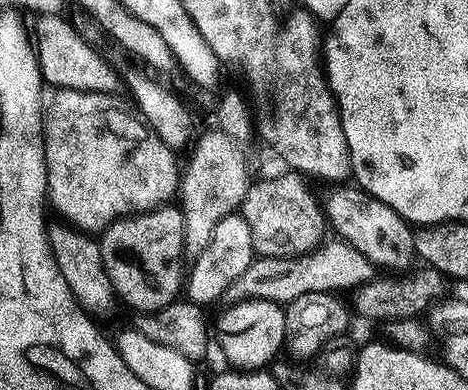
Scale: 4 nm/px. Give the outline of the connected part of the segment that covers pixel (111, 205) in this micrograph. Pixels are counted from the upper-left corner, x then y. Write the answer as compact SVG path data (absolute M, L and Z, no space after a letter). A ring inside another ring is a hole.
M61 89L53 92L54 100L49 100L44 111L44 142L46 145L46 190L48 192L49 204L59 211L69 224L87 233L101 233L115 223L118 219L124 219L128 215L141 215L144 211L152 211L155 207L169 204L170 199L175 198L180 187L180 165L174 160L175 152L147 125L145 119L139 117L129 106L118 100L114 95L98 95L94 91L64 91Z

